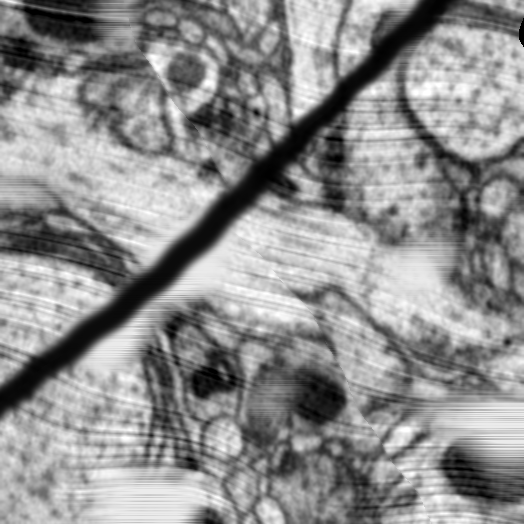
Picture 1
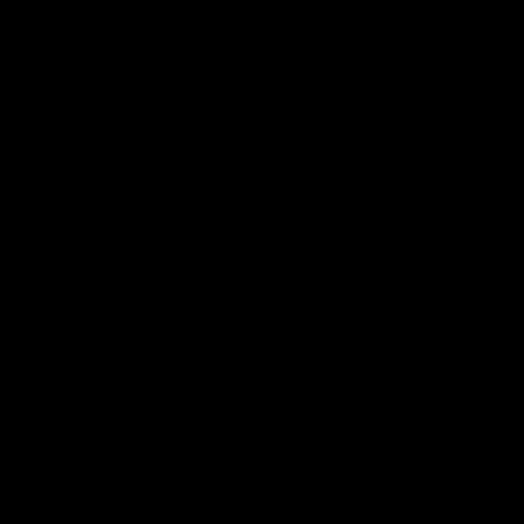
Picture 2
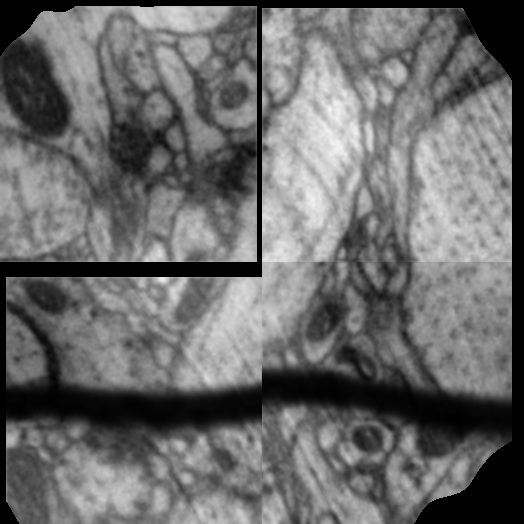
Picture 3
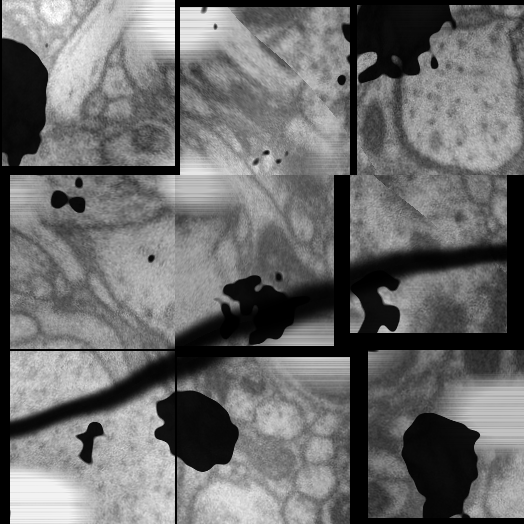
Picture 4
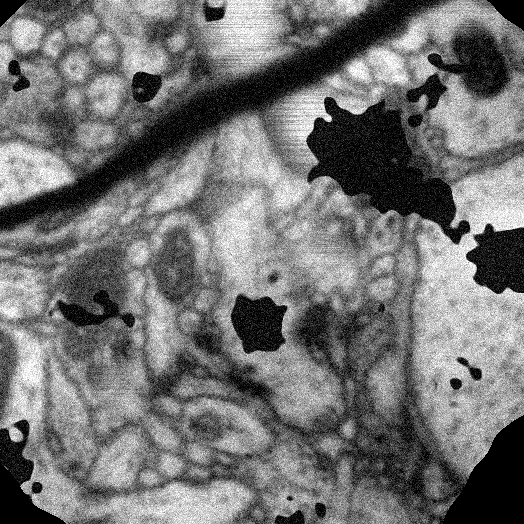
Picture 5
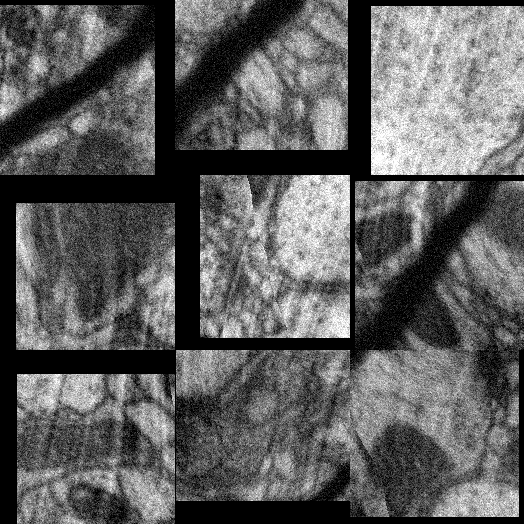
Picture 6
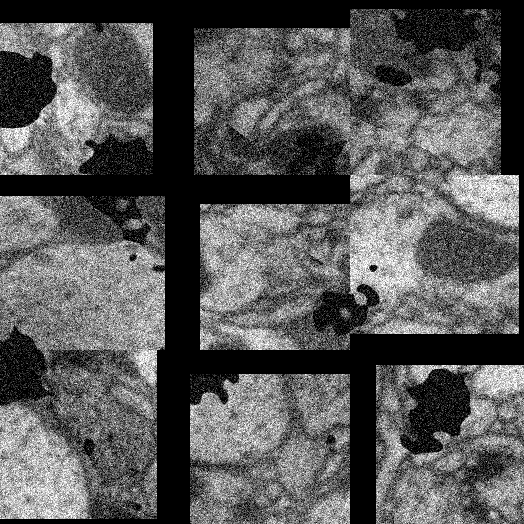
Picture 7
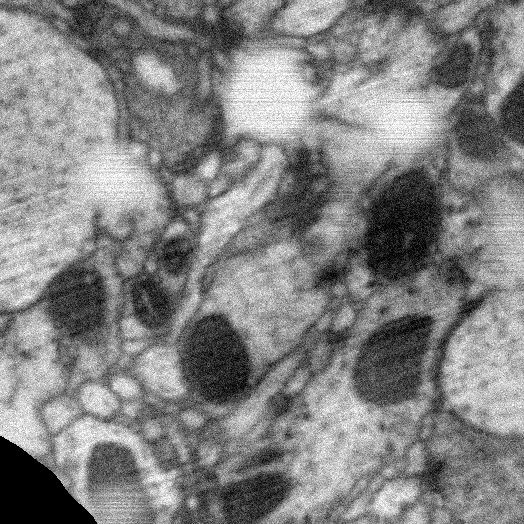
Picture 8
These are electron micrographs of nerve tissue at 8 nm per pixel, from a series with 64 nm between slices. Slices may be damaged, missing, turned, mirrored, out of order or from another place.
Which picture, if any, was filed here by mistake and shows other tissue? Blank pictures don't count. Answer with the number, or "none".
none

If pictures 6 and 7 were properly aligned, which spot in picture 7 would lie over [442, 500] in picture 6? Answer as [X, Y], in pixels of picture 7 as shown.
[481, 216]

